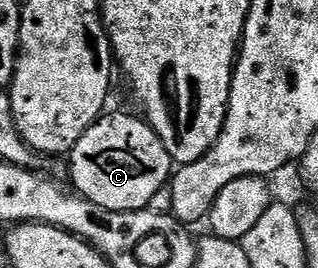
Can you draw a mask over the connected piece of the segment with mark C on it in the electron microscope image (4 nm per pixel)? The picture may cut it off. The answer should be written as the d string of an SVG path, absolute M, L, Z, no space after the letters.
M103 115L82 135L68 153L70 180L77 195L108 210L141 212L149 209L158 191L167 187L172 161L162 139L145 119L134 116Z

